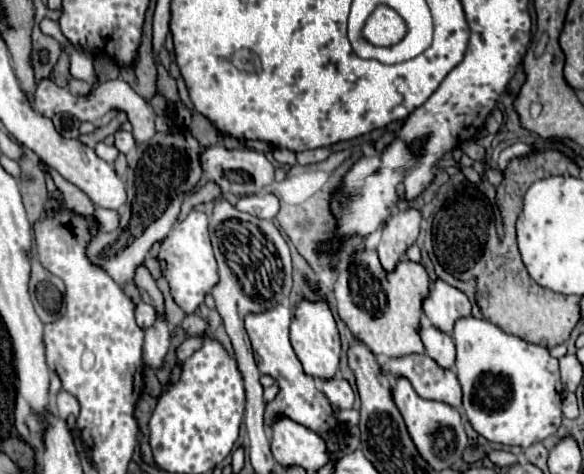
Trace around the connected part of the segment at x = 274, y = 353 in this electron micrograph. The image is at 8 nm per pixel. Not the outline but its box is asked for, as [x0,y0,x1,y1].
[245,305,343,437]

